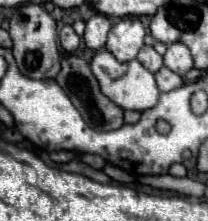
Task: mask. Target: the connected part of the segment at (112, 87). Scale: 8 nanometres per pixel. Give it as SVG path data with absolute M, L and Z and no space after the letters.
M100 49L94 57L92 57L92 73L96 75L98 83L100 83L100 89L102 93L116 105L120 105L122 109L126 111L138 111L142 113L144 109L152 109L160 97L160 91L158 91L158 85L156 85L156 79L154 75L136 59L128 61L128 63L118 63L116 57L104 49Z

